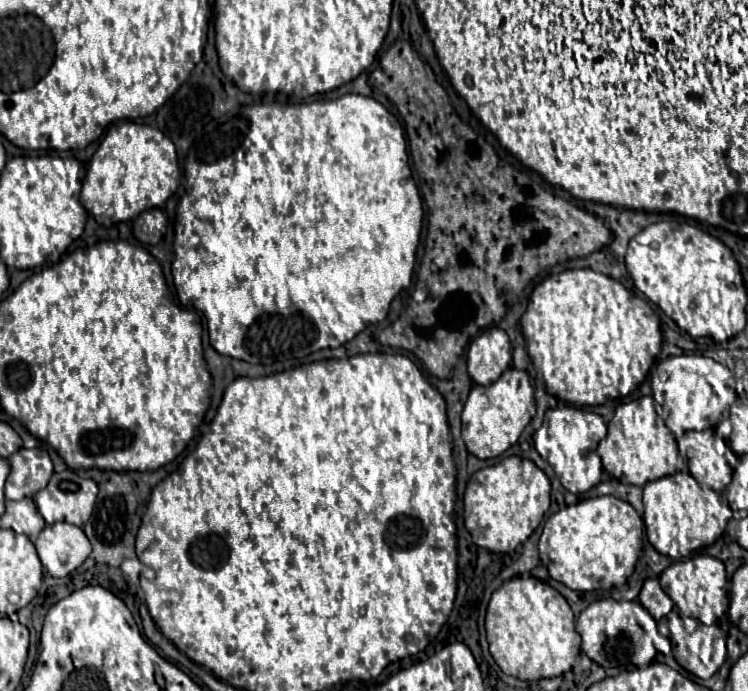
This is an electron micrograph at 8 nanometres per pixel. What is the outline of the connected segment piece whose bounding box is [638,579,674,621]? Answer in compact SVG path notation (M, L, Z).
M648 579L638 595L638 601L646 607L646 611L658 621L662 619L664 615L668 615L674 607L672 599L662 591L658 579Z

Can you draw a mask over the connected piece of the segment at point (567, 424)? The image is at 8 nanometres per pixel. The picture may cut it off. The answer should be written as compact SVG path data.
M566 405L546 411L542 427L534 433L534 445L542 459L546 459L554 467L556 475L560 477L560 483L570 493L586 493L588 489L598 485L602 475L602 461L596 453L596 447L604 435L606 423L600 415Z

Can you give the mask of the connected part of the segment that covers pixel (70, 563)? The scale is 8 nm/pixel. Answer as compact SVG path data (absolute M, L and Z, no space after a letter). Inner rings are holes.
M70 523L44 527L34 545L44 569L52 577L66 577L70 571L80 567L92 551L84 531Z

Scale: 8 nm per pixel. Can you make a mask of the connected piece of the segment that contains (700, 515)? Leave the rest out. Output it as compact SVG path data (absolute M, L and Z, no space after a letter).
M674 473L644 485L644 525L652 547L672 559L688 557L692 551L712 545L732 517L730 507L712 489L700 487L690 473Z

